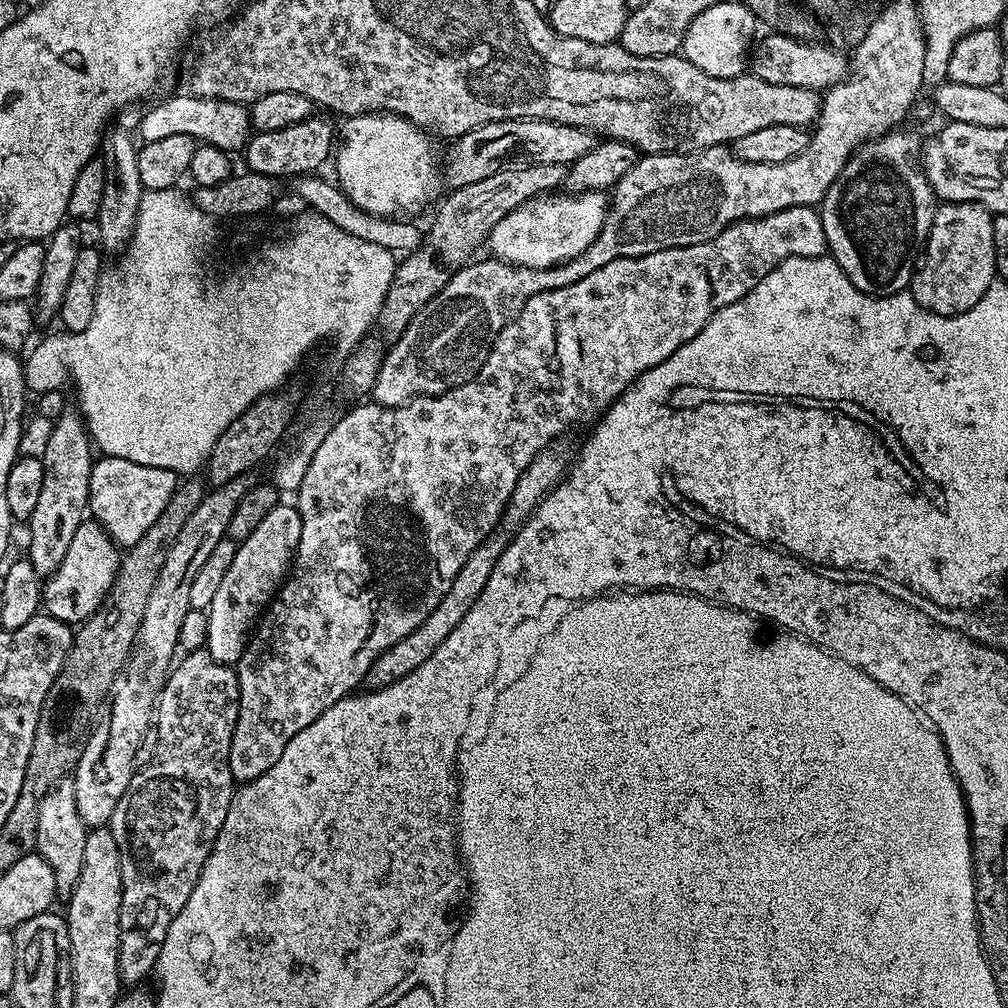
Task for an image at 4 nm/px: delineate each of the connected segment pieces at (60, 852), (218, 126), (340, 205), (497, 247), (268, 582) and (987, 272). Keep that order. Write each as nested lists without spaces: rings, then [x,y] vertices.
[[[71,778],[58,781],[38,806],[36,852],[50,866],[50,870],[54,870],[56,895],[61,901],[67,902],[74,894],[74,886],[78,886],[88,833],[89,829],[85,828],[78,814],[78,802],[74,802],[74,782]]]
[[[172,96],[156,104],[140,120],[139,139],[145,144],[158,142],[158,138],[170,138],[170,134],[186,134],[197,142],[213,144],[223,152],[232,154],[243,149],[250,135],[250,112],[245,105],[211,100],[205,96]]]
[[[309,174],[307,176],[291,177],[286,184],[286,188],[298,198],[300,198],[311,211],[318,213],[320,216],[333,222],[339,229],[346,230],[348,234],[354,235],[356,238],[363,238],[366,242],[377,243],[378,246],[393,252],[407,254],[415,252],[423,245],[424,232],[422,228],[418,228],[412,224],[410,220],[399,220],[383,216],[370,215],[362,209],[354,206],[353,202],[333,181],[328,182],[324,178],[320,178],[318,174]]]
[[[556,192],[528,200],[495,224],[486,240],[489,252],[495,259],[518,265],[520,268],[546,269],[581,256],[597,240],[608,216],[609,197],[603,192]]]
[[[280,502],[276,508],[269,510],[250,536],[238,544],[234,562],[230,562],[230,570],[226,570],[226,578],[222,578],[218,585],[214,602],[210,602],[206,610],[206,651],[218,663],[239,664],[250,633],[264,615],[264,609],[276,597],[296,559],[296,547],[301,538],[299,510],[291,503]]]
[[[944,202],[937,207],[922,252],[922,263],[910,285],[918,306],[934,314],[957,316],[983,298],[996,276],[993,219],[993,213],[974,202]]]

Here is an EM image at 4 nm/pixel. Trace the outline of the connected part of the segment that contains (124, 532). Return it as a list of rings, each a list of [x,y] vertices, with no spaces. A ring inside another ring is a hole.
[[[104,456],[92,465],[88,512],[91,519],[108,531],[109,538],[126,550],[154,526],[158,514],[162,514],[170,494],[178,483],[177,473],[158,466],[138,466],[138,462],[126,462],[126,458]]]

